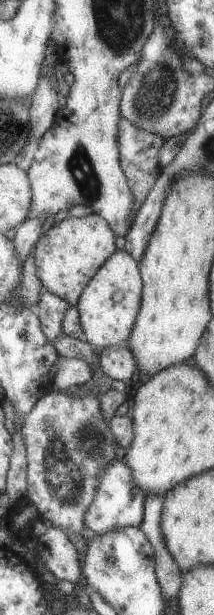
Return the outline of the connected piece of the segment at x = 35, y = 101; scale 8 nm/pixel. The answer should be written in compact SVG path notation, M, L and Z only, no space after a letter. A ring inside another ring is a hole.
M50 66L47 67L47 71L37 81L37 87L35 87L32 95L29 111L27 111L27 117L29 117L27 143L36 141L43 136L43 133L51 126L53 117L55 117L55 113L60 107L57 93L55 93L55 89L51 85L51 77L54 77L54 74Z

